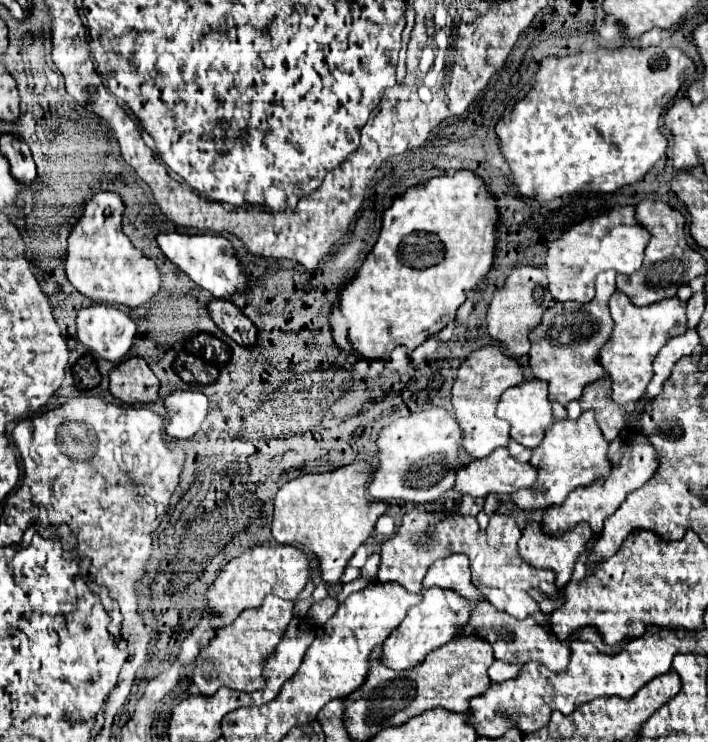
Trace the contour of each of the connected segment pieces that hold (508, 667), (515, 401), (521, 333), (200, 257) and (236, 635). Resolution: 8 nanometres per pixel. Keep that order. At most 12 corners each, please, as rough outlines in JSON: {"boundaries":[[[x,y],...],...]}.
{"boundaries":[[[495,661],[489,667],[491,681],[507,681],[522,665]],[[547,381],[507,389],[497,417],[527,449],[553,423]],[[517,267],[495,291],[487,333],[521,357],[553,305],[545,275]],[[161,233],[157,245],[217,299],[245,275],[221,235]],[[267,595],[195,659],[201,695],[263,687],[293,603]]]}

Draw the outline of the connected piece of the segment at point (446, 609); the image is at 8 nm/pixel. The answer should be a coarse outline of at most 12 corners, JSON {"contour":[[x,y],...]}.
{"contour":[[451,589],[423,601],[385,641],[381,663],[407,671],[447,645],[471,605]]}

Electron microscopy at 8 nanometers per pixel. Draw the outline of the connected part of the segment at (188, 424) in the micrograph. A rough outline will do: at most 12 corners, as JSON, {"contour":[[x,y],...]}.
{"contour":[[199,391],[165,397],[171,439],[191,439],[207,415]]}

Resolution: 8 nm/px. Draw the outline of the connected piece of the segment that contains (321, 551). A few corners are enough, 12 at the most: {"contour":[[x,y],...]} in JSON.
{"contour":[[371,467],[301,475],[275,495],[271,535],[303,545],[333,585],[387,503]]}

